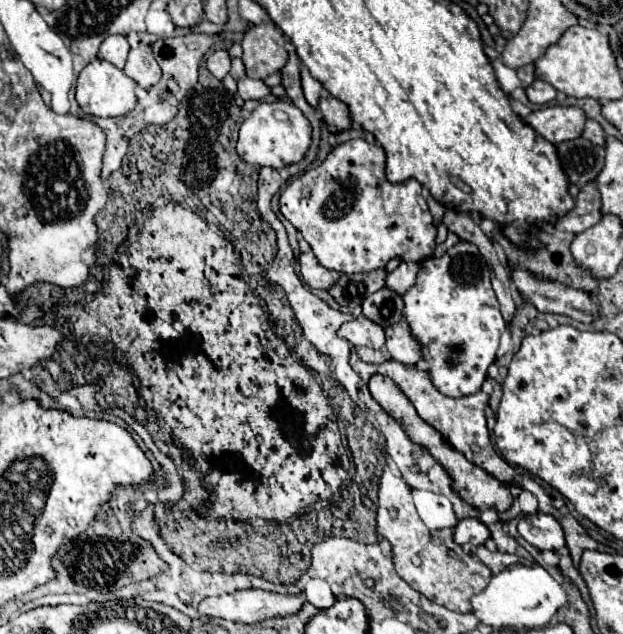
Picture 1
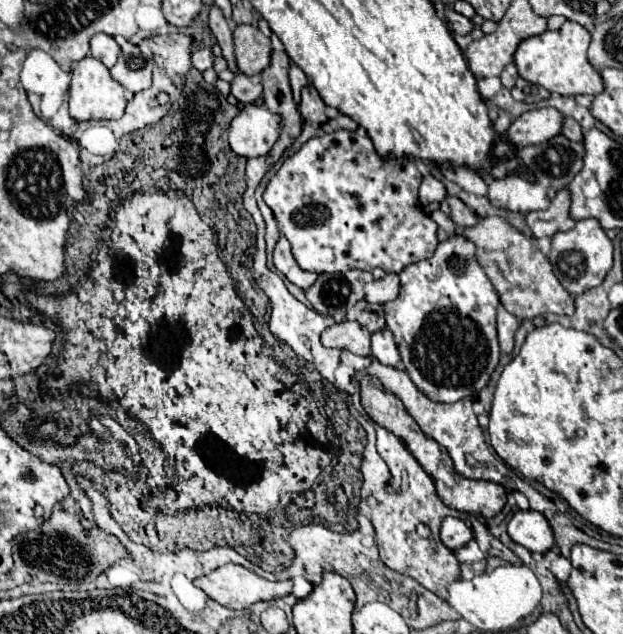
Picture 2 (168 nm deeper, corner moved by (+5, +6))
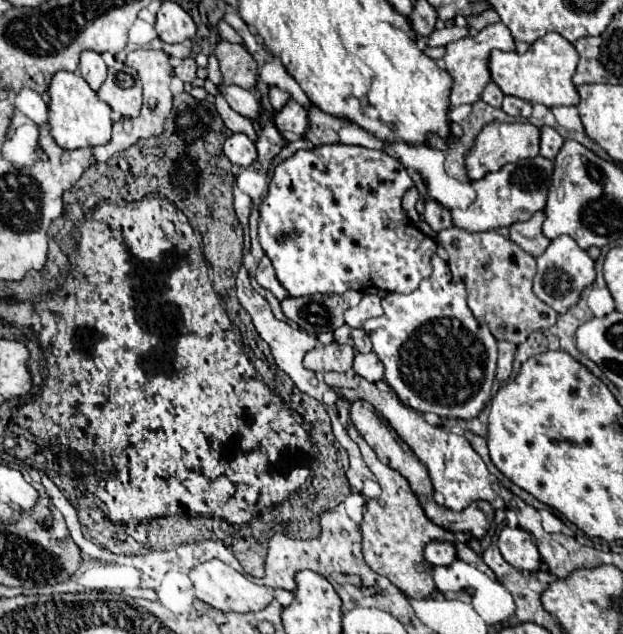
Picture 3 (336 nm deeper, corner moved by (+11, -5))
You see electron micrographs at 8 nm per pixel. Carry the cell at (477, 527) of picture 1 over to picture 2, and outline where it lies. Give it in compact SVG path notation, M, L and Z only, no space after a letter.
M447 516L441 524L441 542L449 548L449 550L457 550L461 546L465 546L469 540L473 540L473 532L471 528L465 526L463 520Z

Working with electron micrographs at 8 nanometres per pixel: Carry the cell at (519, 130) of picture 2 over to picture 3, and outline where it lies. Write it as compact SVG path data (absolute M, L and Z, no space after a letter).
M491 123L485 125L483 131L479 133L475 145L471 147L469 155L465 157L467 163L467 173L471 181L481 179L483 175L497 171L505 163L515 163L525 157L535 157L539 155L539 141L541 141L541 131L533 123Z

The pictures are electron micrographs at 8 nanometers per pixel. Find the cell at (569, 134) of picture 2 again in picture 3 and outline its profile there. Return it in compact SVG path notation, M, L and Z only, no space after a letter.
M541 127L541 151L539 155L547 159L555 159L557 151L561 149L563 137L553 127Z

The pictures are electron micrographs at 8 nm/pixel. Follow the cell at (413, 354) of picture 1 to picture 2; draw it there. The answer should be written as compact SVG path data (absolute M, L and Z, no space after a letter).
M385 328L381 332L375 332L371 336L371 354L385 366L397 366L399 352L395 348L395 338L391 336L391 330Z

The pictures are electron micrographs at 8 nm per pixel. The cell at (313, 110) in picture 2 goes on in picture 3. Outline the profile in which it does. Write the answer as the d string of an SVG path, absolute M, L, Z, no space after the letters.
M289 101L281 111L277 111L275 117L275 125L281 133L297 133L297 135L305 135L307 127L309 127L309 113L303 105L299 105L297 101Z

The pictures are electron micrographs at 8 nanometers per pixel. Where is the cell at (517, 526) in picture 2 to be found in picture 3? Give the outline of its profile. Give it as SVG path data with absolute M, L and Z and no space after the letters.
M505 527L497 539L499 551L507 563L521 571L537 571L541 565L541 555L537 551L535 541L531 539L529 531L521 527Z

